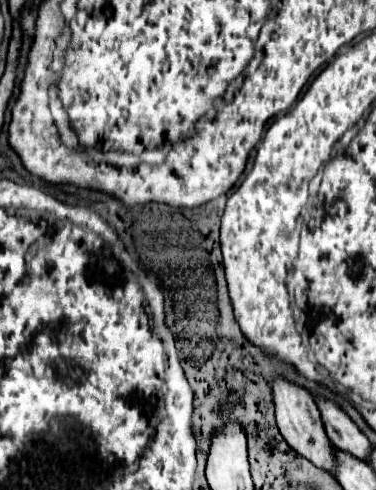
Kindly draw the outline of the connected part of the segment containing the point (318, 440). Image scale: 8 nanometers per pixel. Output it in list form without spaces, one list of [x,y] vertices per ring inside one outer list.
[[[274,377],[272,391],[274,391],[274,407],[276,407],[276,425],[278,425],[280,433],[282,433],[282,437],[286,439],[286,443],[294,451],[298,451],[302,457],[306,457],[308,461],[318,465],[320,469],[330,471],[330,465],[334,463],[334,461],[330,461],[332,443],[326,437],[318,407],[314,405],[314,399],[308,393],[308,389],[296,385],[296,383],[292,383],[292,381],[284,379],[284,377]]]

